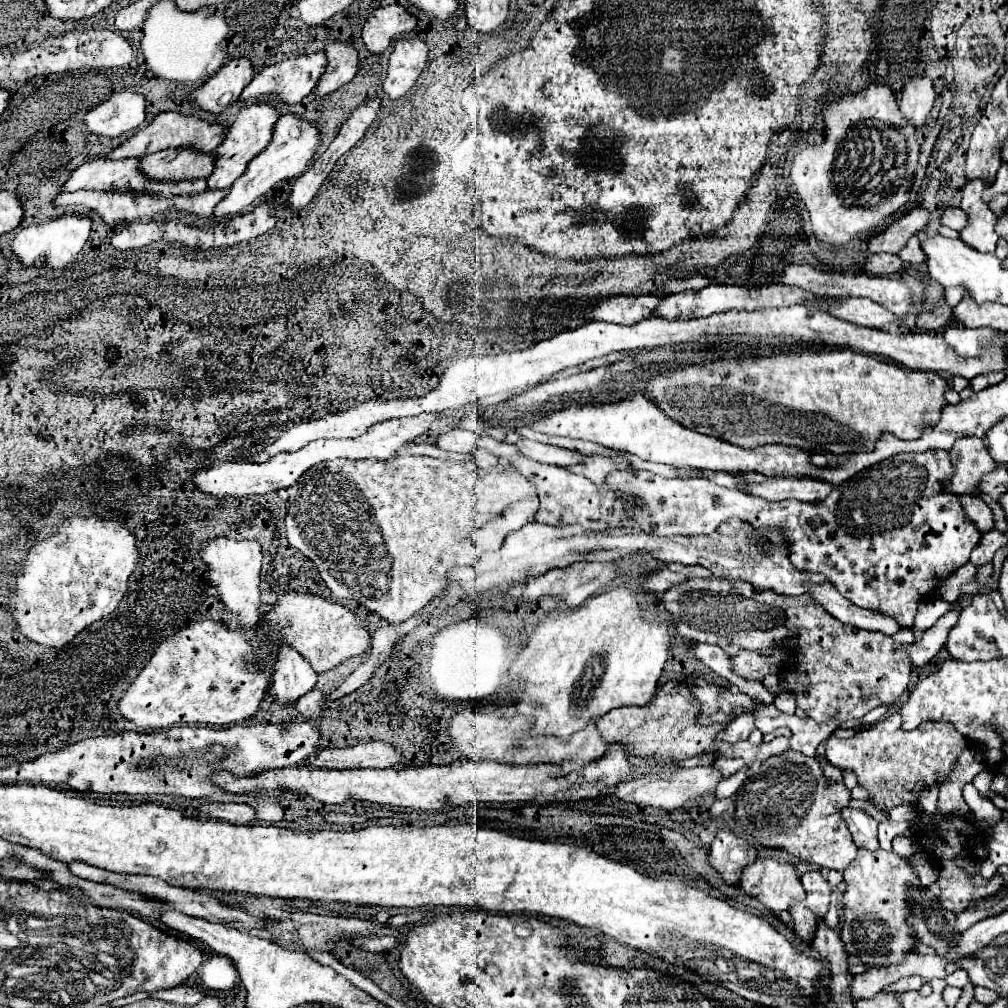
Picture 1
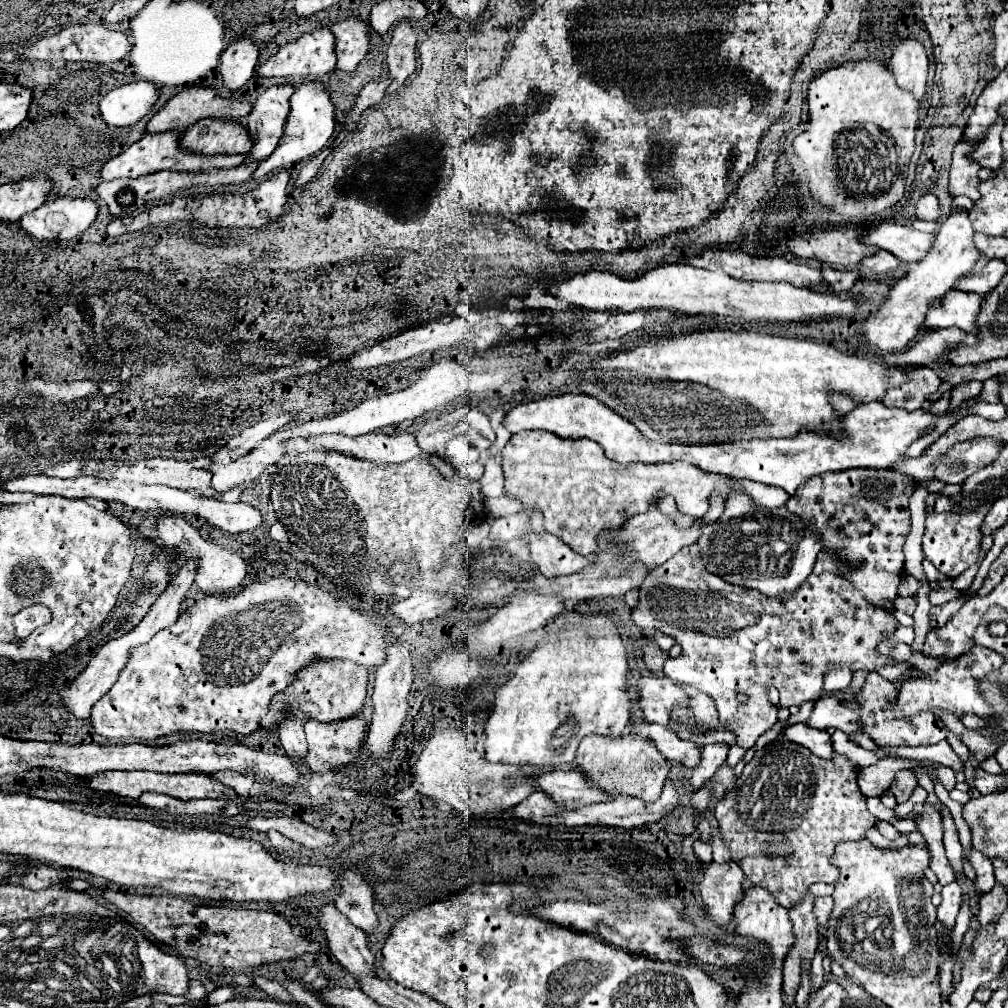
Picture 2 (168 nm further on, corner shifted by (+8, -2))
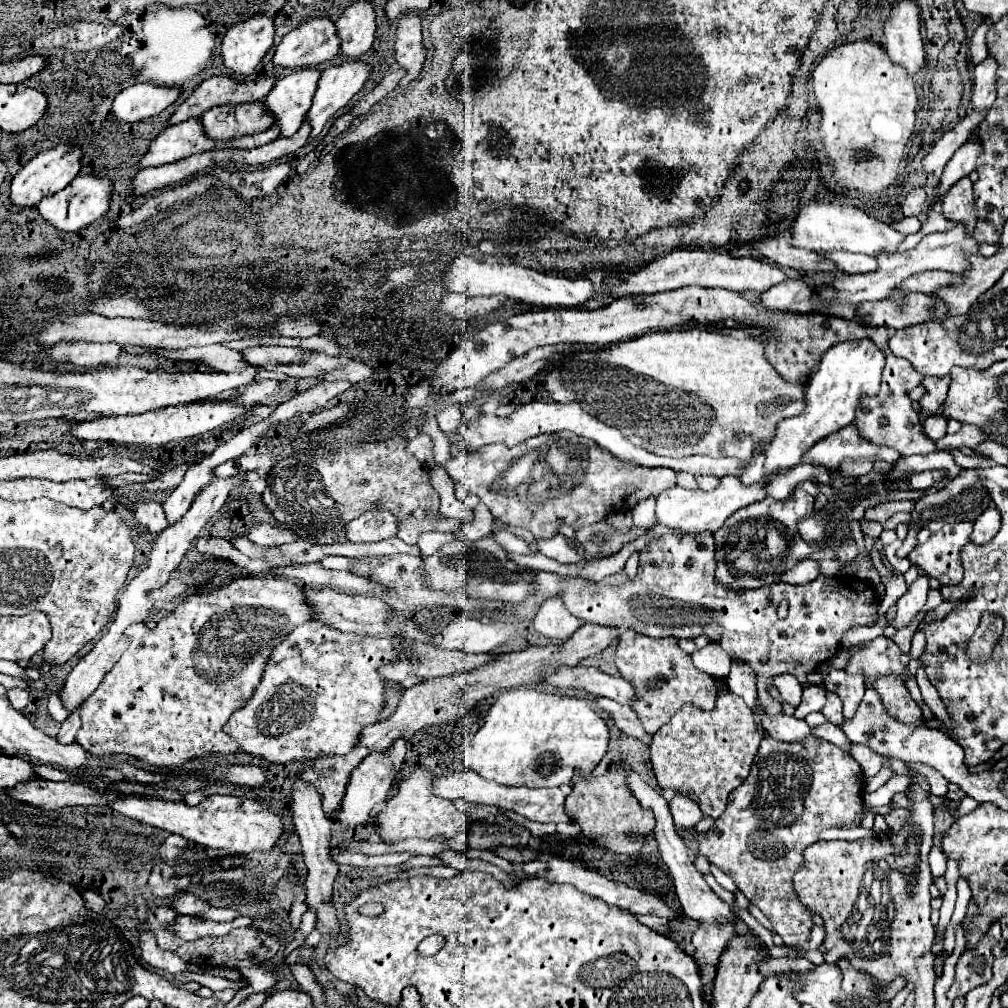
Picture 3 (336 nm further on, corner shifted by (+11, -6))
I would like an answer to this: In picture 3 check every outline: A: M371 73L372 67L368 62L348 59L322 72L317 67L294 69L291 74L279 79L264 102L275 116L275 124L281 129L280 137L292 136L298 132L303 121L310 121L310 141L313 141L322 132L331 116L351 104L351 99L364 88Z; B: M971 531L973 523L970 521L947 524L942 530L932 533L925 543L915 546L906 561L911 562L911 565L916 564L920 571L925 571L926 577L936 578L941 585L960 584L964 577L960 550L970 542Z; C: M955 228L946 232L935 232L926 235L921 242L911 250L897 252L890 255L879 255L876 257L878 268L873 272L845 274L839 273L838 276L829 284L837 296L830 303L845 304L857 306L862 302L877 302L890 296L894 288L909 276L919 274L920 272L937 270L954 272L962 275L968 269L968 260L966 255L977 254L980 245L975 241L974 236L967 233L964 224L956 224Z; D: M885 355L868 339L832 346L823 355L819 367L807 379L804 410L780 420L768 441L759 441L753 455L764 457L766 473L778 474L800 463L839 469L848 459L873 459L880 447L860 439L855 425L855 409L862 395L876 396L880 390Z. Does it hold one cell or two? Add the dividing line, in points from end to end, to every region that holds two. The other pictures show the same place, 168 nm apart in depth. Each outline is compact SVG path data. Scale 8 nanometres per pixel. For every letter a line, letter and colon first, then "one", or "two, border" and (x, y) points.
A: two, border (322, 72), (312, 96), (310, 108), (306, 112), (306, 120)
B: one
C: one
D: two, border (851, 424), (841, 427), (832, 434), (820, 439), (801, 456), (800, 462)

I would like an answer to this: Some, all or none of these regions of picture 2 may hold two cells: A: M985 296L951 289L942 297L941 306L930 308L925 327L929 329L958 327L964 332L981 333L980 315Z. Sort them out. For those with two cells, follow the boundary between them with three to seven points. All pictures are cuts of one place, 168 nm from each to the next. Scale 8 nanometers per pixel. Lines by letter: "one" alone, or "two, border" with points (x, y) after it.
A: one

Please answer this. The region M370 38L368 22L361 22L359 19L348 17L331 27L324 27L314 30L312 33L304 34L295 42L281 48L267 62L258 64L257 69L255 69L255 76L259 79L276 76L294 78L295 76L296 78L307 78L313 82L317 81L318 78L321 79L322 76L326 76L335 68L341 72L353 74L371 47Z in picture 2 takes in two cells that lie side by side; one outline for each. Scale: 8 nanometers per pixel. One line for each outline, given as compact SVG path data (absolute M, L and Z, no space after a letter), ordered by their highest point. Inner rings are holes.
M348 17L333 24L329 29L335 39L334 53L337 59L335 68L353 74L371 47L369 23Z
M324 27L304 36L298 40L288 44L285 48L281 48L279 52L274 53L274 56L265 62L258 64L255 69L257 78L274 78L276 76L282 78L307 78L311 82L317 81L318 78L326 76L328 72L332 72L336 65L336 55L334 53L335 39L329 27Z

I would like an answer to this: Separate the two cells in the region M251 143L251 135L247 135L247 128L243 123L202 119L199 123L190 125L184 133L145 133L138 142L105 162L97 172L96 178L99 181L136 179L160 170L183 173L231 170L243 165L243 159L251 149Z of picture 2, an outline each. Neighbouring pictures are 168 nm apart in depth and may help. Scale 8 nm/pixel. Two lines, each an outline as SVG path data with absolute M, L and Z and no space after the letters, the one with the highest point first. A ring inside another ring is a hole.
M202 119L190 125L179 139L181 150L204 156L245 154L251 143L243 123L220 119Z
M163 132L159 134L145 133L138 142L131 144L124 152L111 157L110 160L105 162L97 172L96 178L99 181L111 181L120 178L136 179L160 170L183 173L231 170L231 168L243 165L243 159L247 155L245 153L238 155L204 156L184 152L179 147L180 138L181 133L176 132Z

